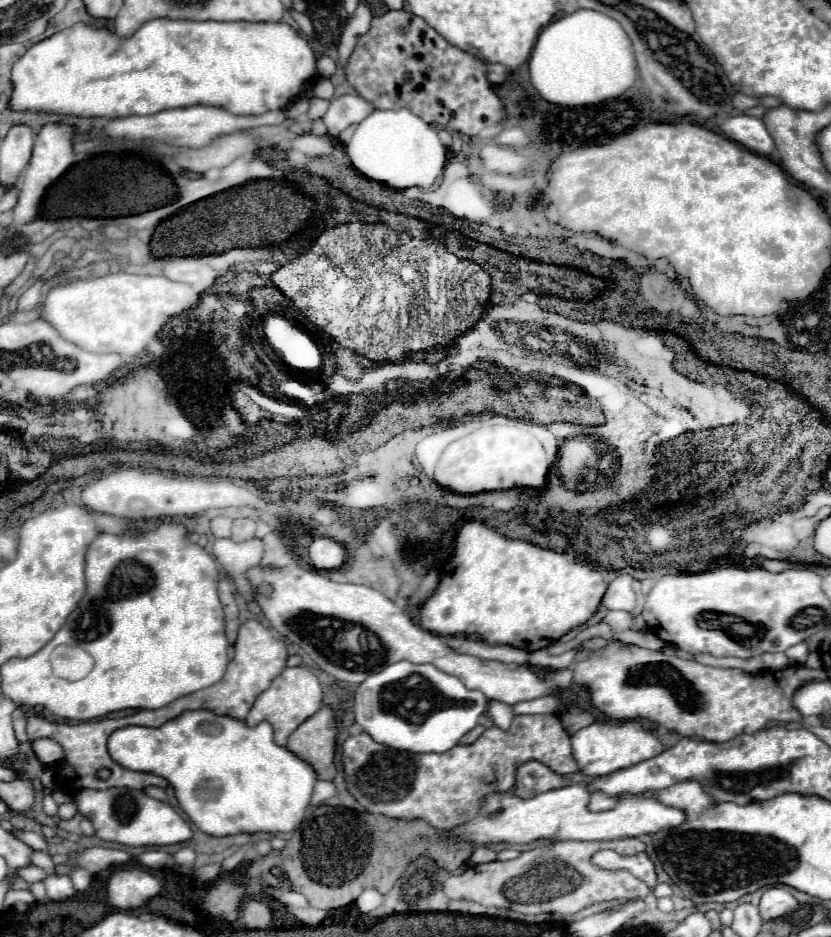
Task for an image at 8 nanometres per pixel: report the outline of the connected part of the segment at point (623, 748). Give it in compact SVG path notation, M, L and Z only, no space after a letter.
M623 721L619 725L615 723L593 723L589 727L579 729L571 737L573 755L585 775L609 775L619 769L633 767L641 761L647 761L659 753L665 751L663 743L647 729L643 729L635 721Z

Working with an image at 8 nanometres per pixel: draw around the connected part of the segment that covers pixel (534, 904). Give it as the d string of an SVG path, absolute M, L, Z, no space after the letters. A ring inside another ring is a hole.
M639 839L617 841L557 841L521 853L513 861L491 861L469 867L463 875L451 875L443 883L449 899L467 899L489 907L511 907L519 913L577 913L587 905L603 901L629 901L649 893L647 885L627 871L603 871L591 863L591 853L613 849L621 855L637 855L645 851Z

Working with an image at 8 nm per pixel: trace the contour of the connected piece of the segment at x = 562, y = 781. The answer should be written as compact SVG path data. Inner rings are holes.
M527 761L527 763L523 763L523 765L517 769L517 773L519 773L519 775L523 775L523 773L533 773L533 775L539 777L539 785L537 785L537 789L533 791L533 795L569 785L569 781L567 781L563 775L553 773L549 767L545 767L545 765L539 763L539 761Z

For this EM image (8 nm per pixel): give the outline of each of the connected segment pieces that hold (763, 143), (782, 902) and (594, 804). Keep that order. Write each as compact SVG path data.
M735 115L729 117L723 125L721 131L727 139L743 145L749 151L755 151L757 155L771 155L775 145L773 139L769 135L769 131L765 129L765 123L757 117L749 117L749 115Z
M777 883L765 889L759 901L759 913L765 921L779 919L798 906L799 891L788 885Z
M593 791L591 793L591 799L589 799L589 811L609 811L609 809L615 809L617 807L617 801L621 797L613 797L609 793L601 793L601 791Z

